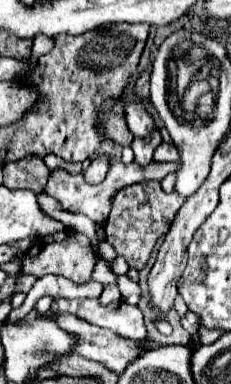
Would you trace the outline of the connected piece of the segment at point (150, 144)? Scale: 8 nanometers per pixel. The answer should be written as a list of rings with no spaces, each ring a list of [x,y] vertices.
[[[158,129],[146,139],[134,139],[134,143],[132,143],[132,151],[136,155],[134,161],[142,163],[144,167],[146,167],[146,163],[152,163],[152,153],[160,143],[162,143],[162,137],[160,137]]]

